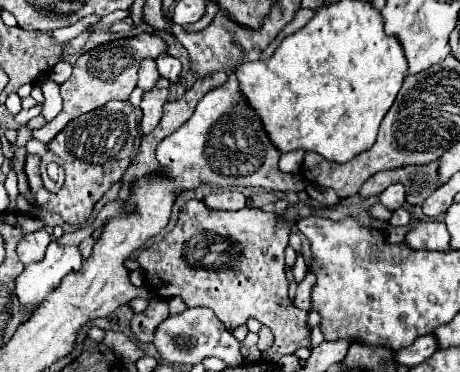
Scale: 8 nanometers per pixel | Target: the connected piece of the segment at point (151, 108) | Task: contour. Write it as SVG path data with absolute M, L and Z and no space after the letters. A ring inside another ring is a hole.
M152 89L148 93L144 93L144 101L142 101L142 121L140 121L140 129L142 129L142 135L148 135L154 125L160 123L162 119L162 113L164 113L164 103L166 103L166 97L168 97L168 89Z

